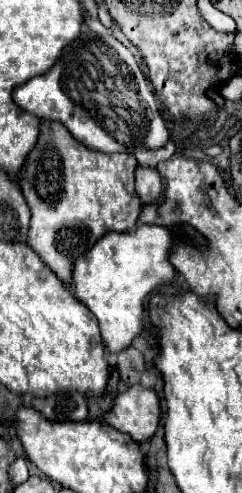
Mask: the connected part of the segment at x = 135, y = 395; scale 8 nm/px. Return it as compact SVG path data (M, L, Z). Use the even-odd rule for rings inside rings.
M140 384L128 386L116 396L114 406L104 414L104 420L118 432L128 434L136 442L148 440L160 420L158 394Z

